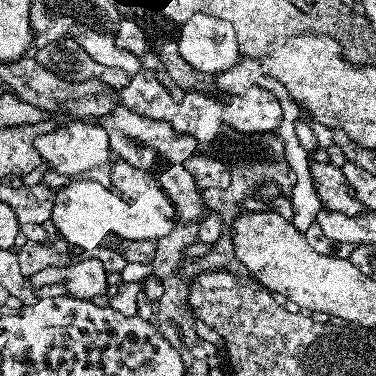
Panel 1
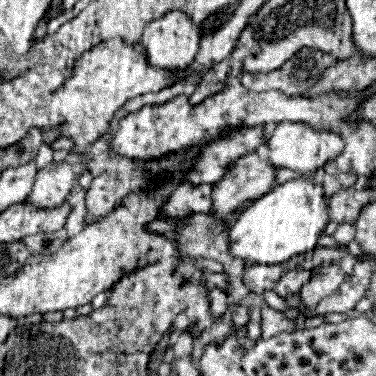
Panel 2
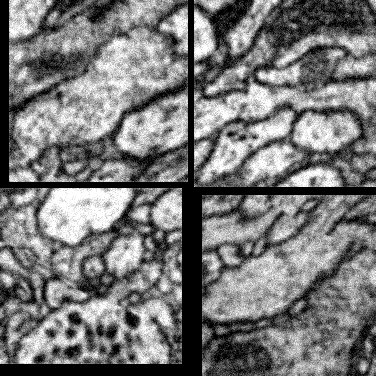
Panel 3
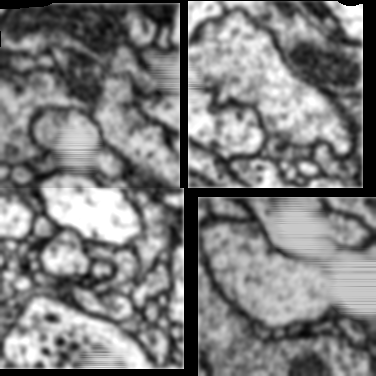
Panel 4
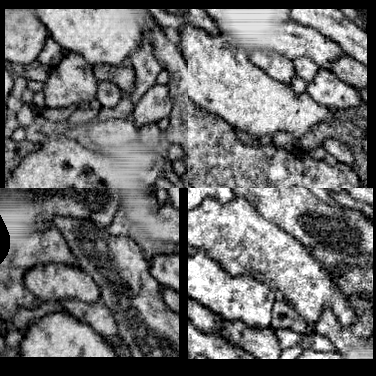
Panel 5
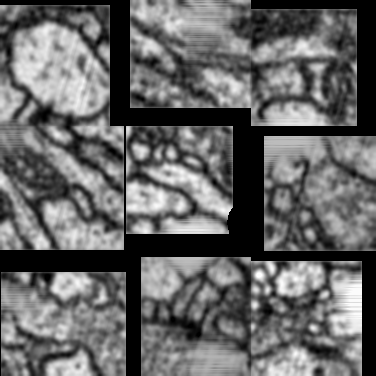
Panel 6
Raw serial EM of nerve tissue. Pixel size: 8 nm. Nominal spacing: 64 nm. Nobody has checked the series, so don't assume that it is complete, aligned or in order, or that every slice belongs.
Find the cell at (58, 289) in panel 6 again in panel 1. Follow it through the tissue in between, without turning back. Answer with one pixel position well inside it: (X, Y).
(210, 46)

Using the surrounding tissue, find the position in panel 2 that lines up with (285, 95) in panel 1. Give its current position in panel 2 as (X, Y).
(112, 119)

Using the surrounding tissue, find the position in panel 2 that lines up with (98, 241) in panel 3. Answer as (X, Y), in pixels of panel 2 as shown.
(295, 261)

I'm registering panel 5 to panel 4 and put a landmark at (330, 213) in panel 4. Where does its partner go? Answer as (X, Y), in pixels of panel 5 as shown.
(310, 32)

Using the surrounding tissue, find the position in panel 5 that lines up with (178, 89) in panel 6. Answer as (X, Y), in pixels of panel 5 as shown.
(295, 277)

